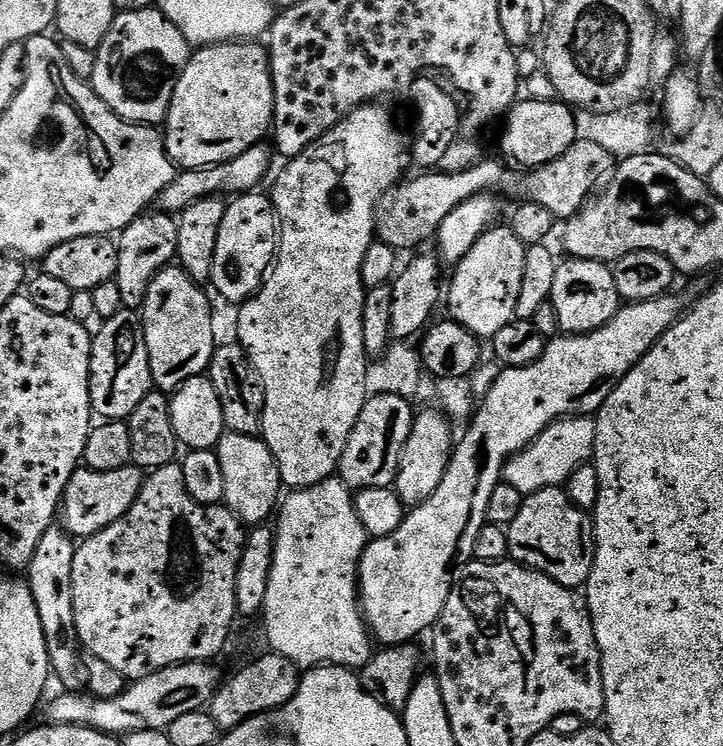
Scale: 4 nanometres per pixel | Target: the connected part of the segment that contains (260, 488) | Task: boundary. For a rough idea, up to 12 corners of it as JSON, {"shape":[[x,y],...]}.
{"shape":[[225,431],[226,507],[248,526],[271,521],[282,500],[263,439]]}

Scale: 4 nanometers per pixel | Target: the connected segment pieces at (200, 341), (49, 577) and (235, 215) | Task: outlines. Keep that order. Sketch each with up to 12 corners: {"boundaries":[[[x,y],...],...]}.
{"boundaries":[[[183,268],[150,282],[142,319],[153,385],[207,373],[212,304]],[[48,528],[26,569],[48,663],[70,692],[88,683],[74,626],[74,554]],[[267,195],[228,204],[211,287],[239,306],[278,256],[280,225]]]}

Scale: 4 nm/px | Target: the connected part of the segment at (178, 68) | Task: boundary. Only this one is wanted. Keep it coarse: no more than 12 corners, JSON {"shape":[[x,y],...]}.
{"shape":[[155,7],[120,12],[92,89],[131,124],[163,125],[188,39]]}

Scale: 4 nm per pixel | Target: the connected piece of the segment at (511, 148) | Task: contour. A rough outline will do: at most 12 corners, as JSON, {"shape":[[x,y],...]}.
{"shape":[[561,100],[517,101],[500,148],[540,168],[579,139]]}

